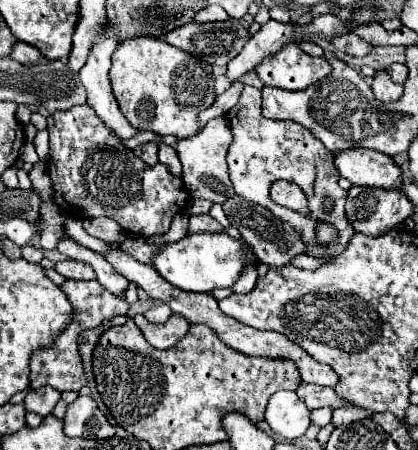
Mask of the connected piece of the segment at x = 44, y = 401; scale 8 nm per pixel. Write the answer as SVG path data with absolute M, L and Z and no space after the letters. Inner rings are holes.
M41 387L41 389L31 389L23 403L25 403L27 411L37 413L41 417L47 417L59 399L61 399L59 391L55 391L53 387Z

